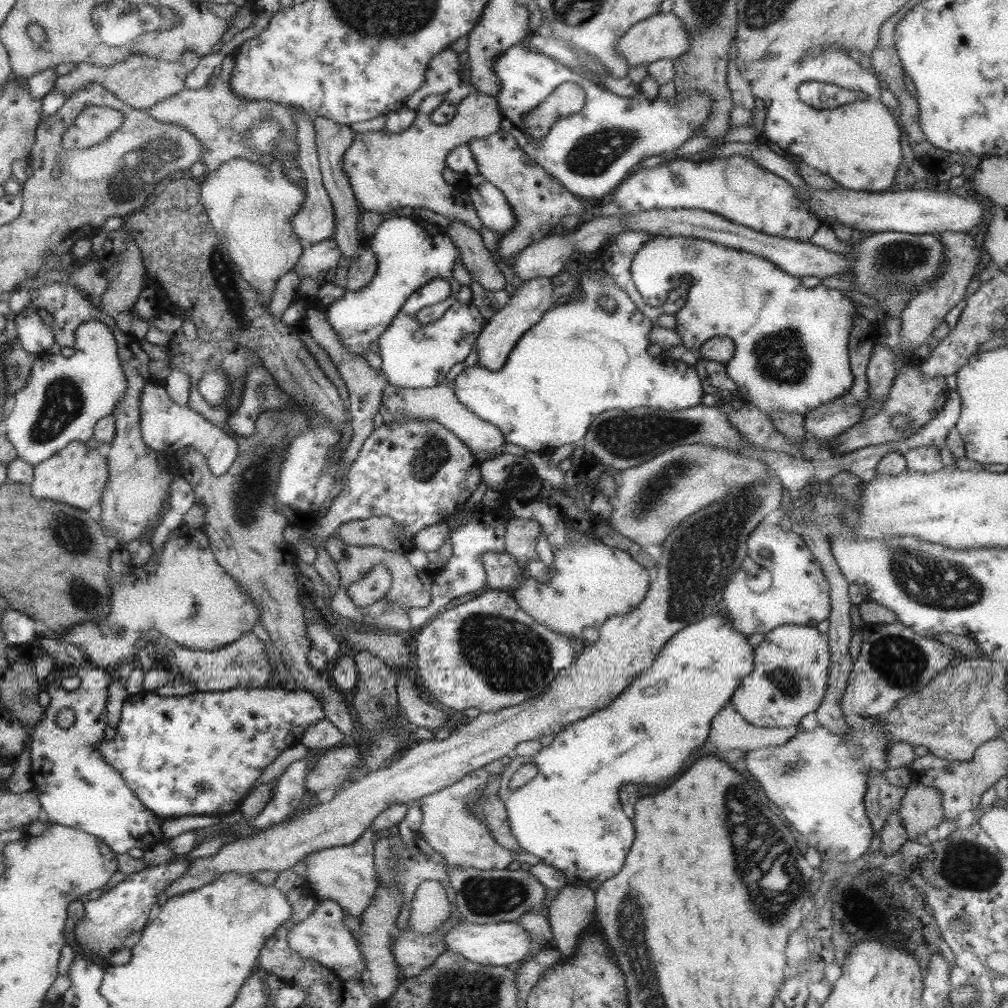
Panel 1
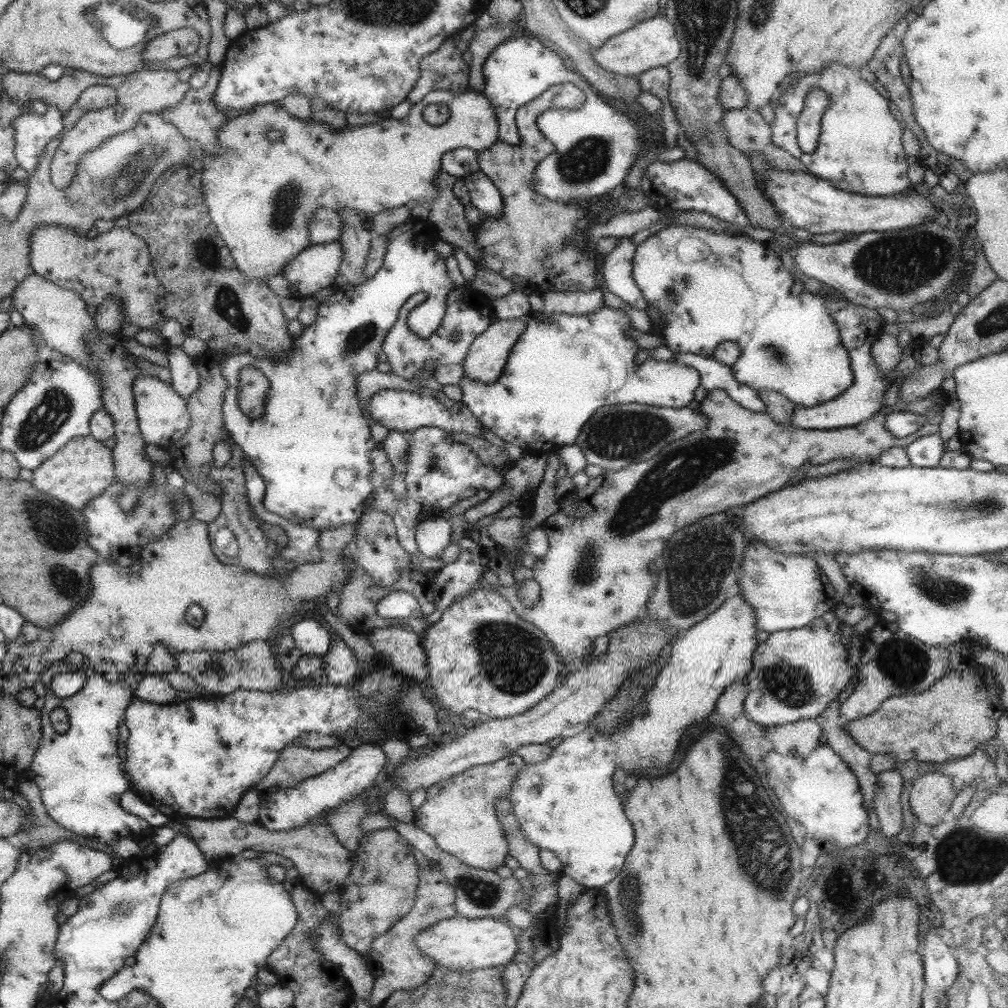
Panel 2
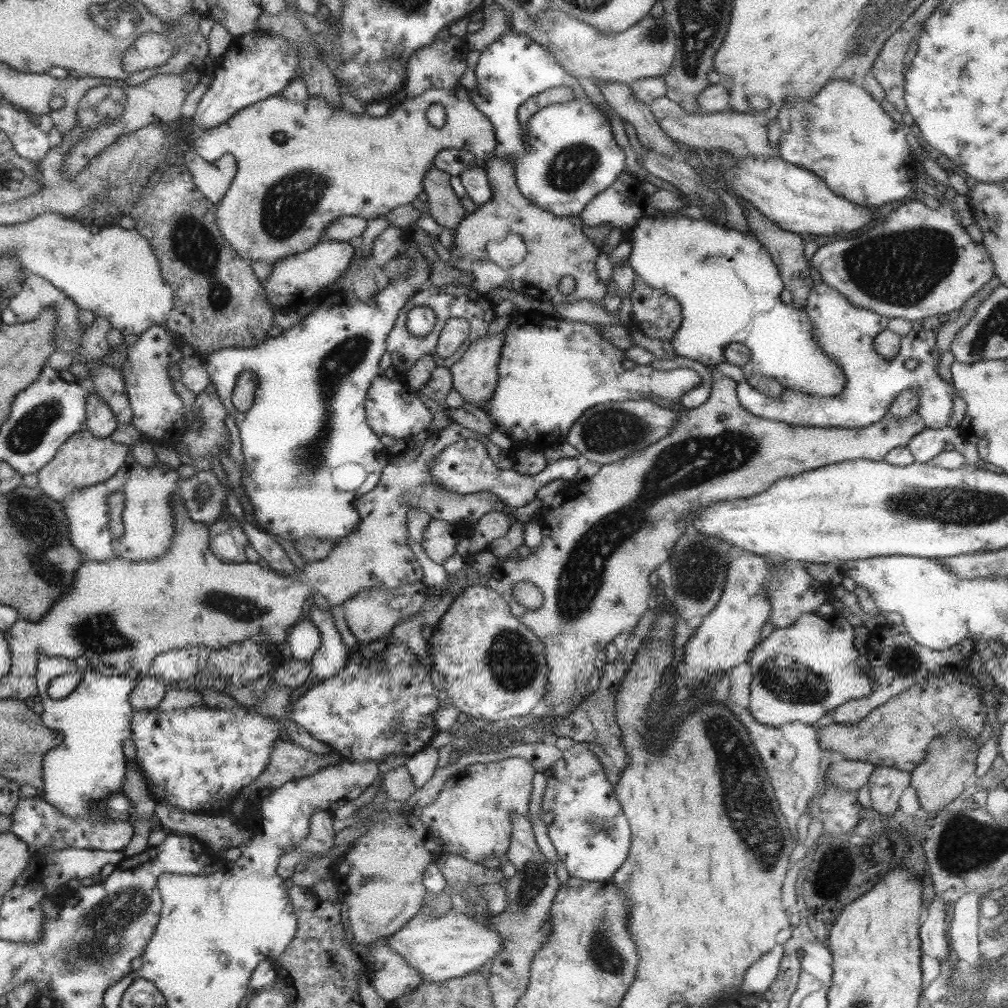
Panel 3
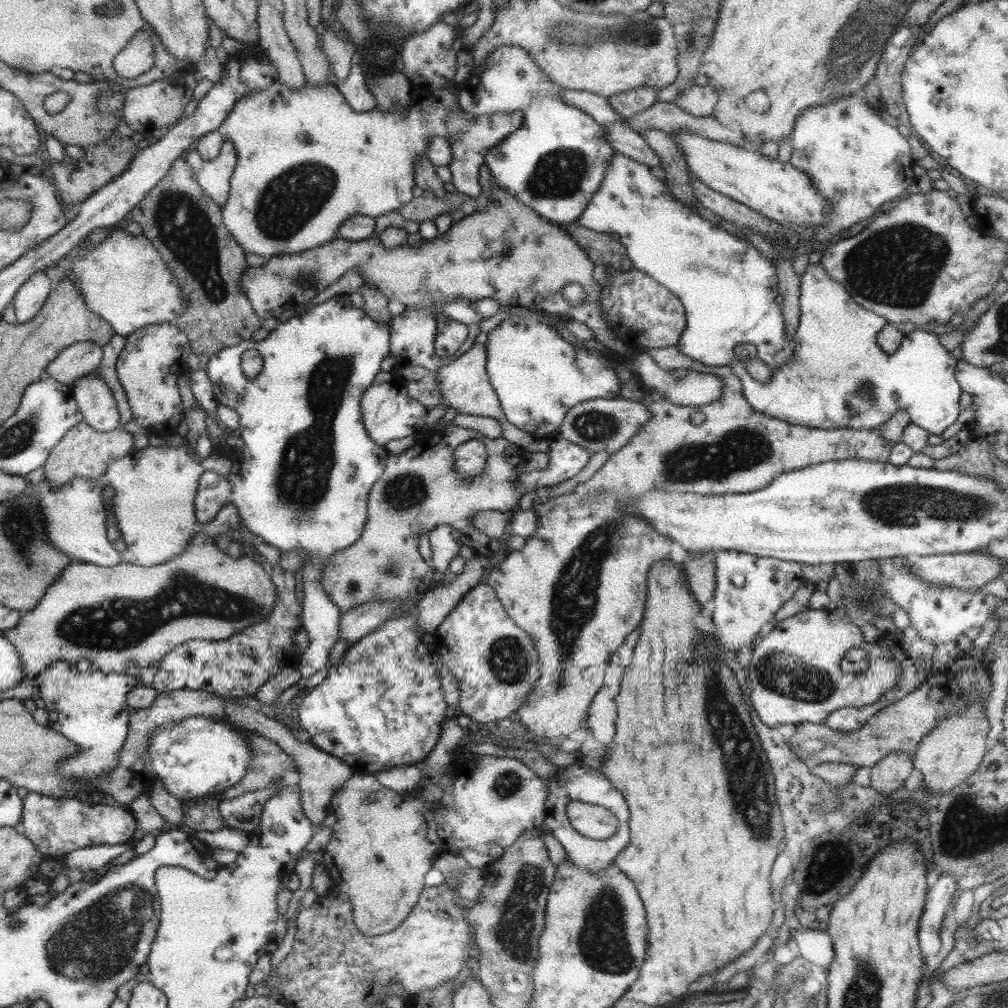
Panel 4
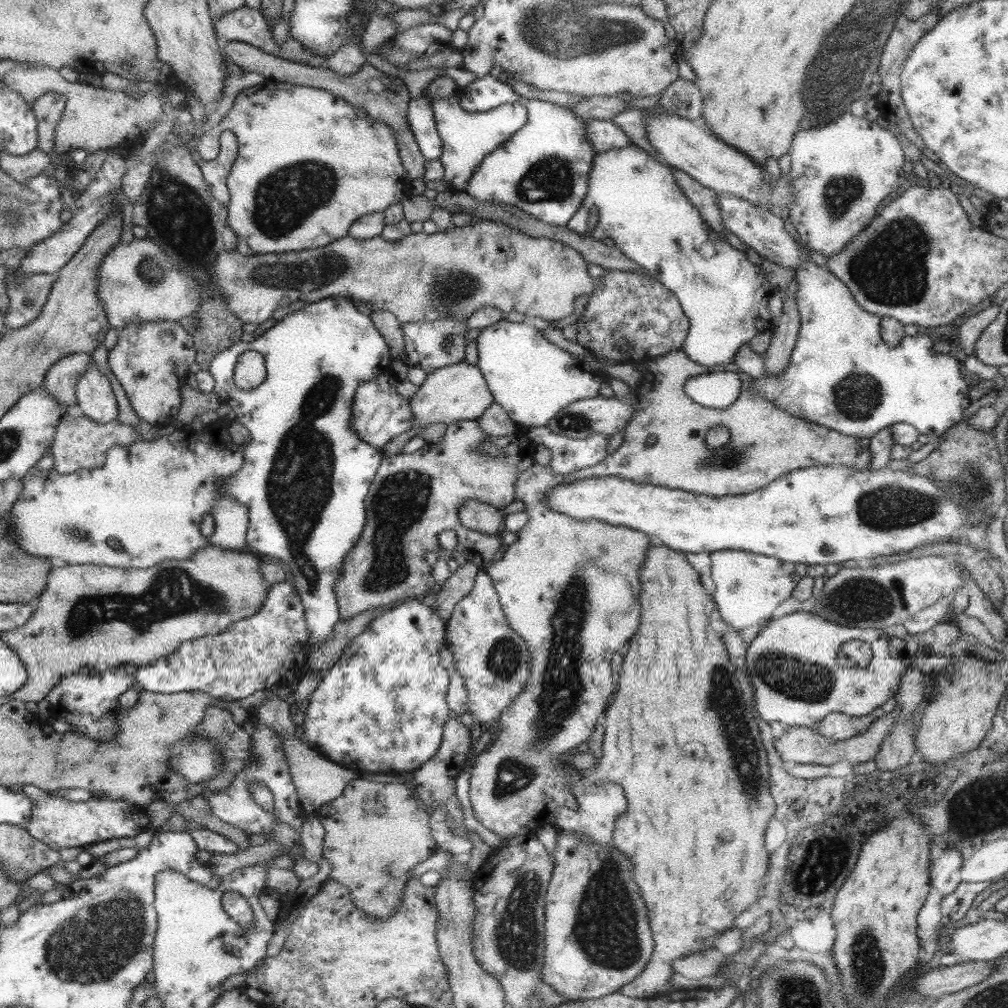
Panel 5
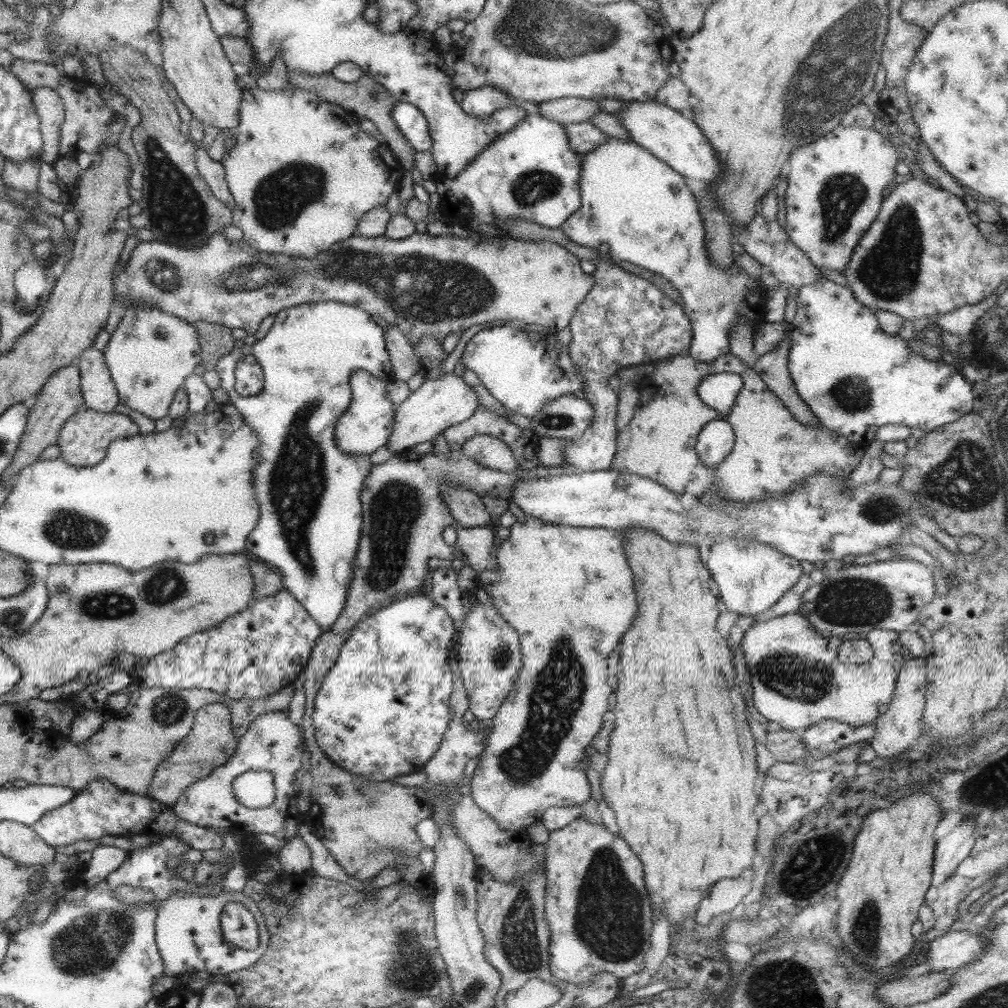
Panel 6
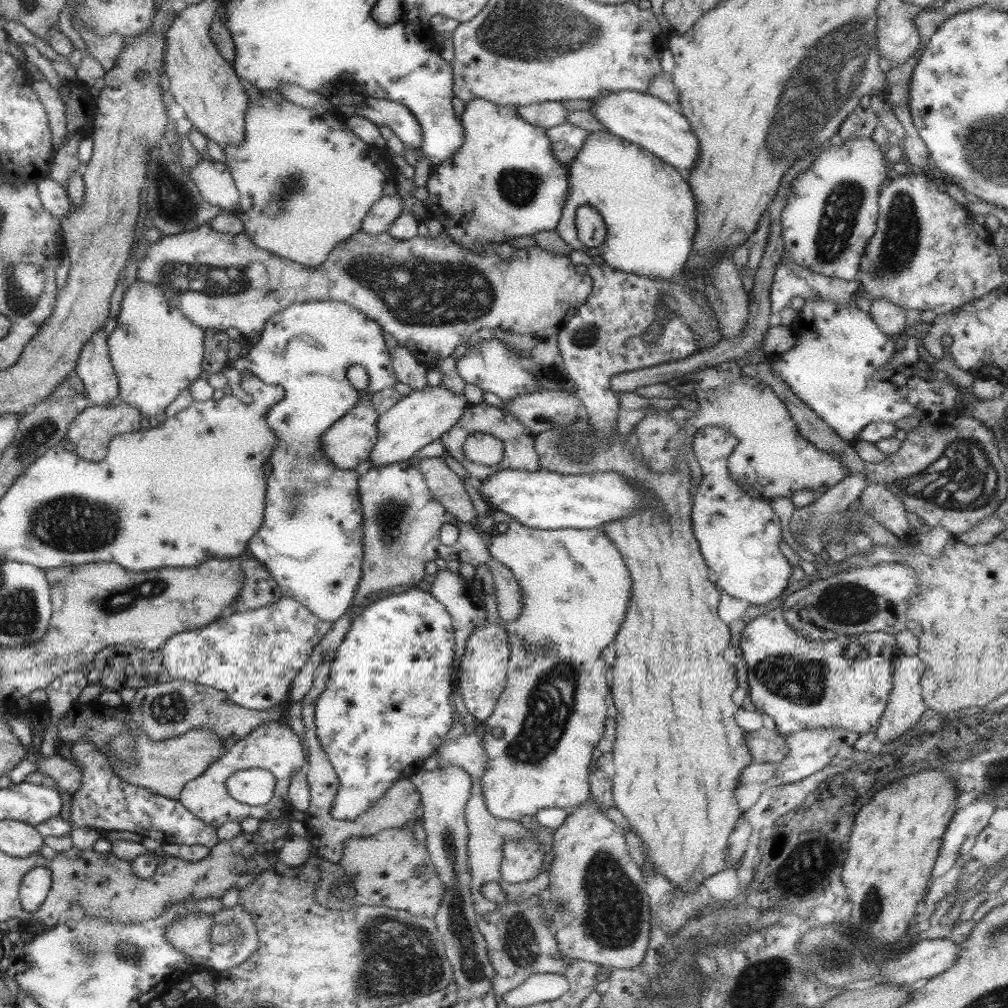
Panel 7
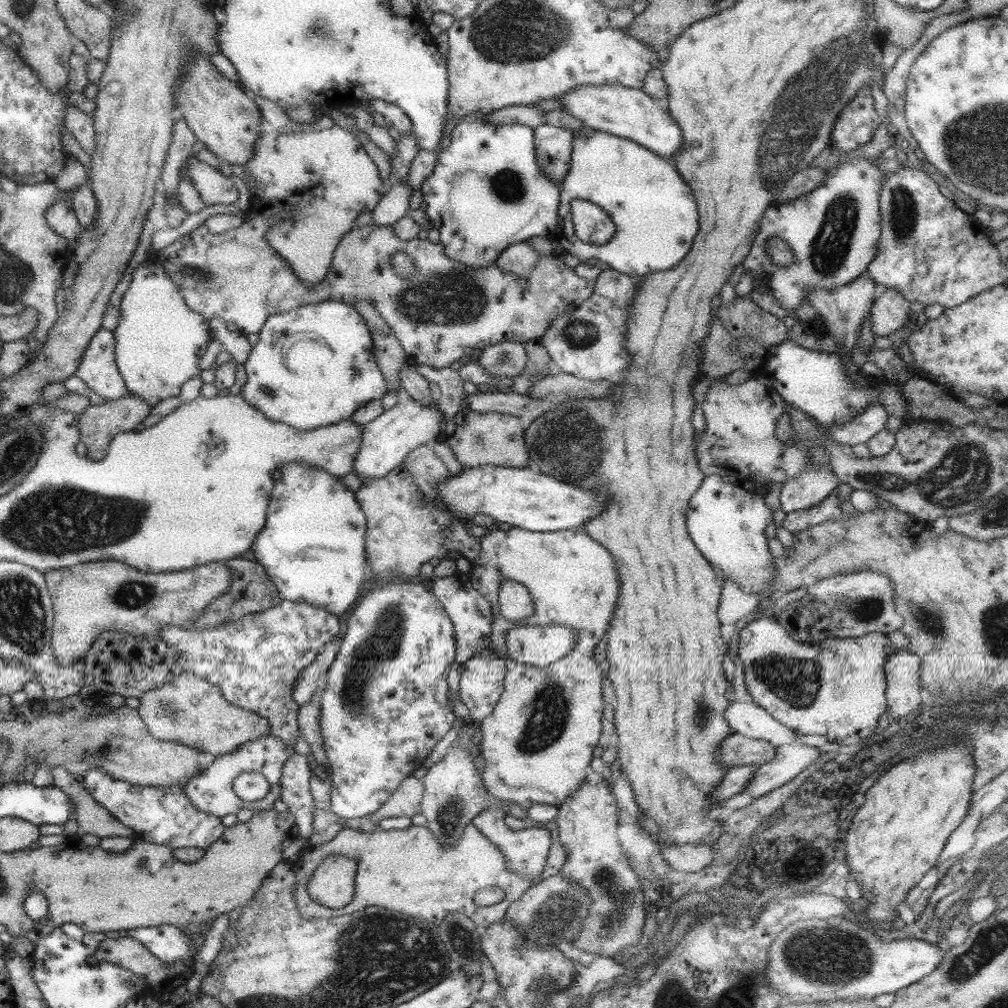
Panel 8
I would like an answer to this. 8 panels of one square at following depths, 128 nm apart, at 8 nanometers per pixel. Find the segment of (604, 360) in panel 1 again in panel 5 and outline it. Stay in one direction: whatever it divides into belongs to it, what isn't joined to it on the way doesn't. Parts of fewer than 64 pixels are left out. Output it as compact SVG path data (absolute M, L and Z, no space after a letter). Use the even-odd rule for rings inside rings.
M500 319L484 327L478 338L478 368L486 379L495 402L520 426L546 426L570 402L598 396L607 375L592 371L586 362L564 351L544 337L531 322Z

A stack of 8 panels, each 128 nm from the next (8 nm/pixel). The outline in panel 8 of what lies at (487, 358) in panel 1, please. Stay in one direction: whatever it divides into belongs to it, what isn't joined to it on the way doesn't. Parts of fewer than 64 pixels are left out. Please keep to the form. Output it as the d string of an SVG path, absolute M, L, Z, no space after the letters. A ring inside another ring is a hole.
M410 396L403 397L394 407L385 410L374 420L367 422L362 430L362 444L355 461L353 472L361 479L382 478L399 469L402 462L416 446L430 445L437 441L442 432L444 413L438 408L438 402L420 403Z

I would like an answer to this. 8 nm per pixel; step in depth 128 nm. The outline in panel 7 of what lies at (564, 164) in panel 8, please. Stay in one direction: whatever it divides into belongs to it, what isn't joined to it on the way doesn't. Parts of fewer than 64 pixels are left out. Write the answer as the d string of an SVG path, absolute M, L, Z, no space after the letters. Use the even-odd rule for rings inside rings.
M563 123L548 129L546 133L552 141L554 157L569 165L578 154L578 150L584 146L590 131L574 124Z

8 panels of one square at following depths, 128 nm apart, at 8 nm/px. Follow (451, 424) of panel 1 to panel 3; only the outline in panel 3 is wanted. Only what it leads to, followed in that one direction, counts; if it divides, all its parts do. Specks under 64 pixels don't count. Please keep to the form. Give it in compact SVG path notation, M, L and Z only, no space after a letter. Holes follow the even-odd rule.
M383 374L373 378L368 389L366 402L366 422L378 437L386 434L394 438L412 437L420 431L427 430L434 420L434 414L420 401L416 394L409 391L403 379L390 379Z

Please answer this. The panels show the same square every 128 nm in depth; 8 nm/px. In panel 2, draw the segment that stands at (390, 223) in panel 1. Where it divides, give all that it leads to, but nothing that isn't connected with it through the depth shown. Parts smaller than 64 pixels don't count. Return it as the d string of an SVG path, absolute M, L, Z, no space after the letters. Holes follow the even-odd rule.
M411 216L385 236L388 245L382 267L372 278L354 286L352 290L338 290L328 300L320 302L316 322L312 326L306 326L302 334L294 338L294 346L286 354L286 358L270 360L254 358L250 354L229 353L216 356L222 375L228 381L228 390L224 392L225 401L222 405L226 430L264 479L264 508L298 526L314 530L332 530L344 524L358 523L363 513L364 502L371 494L369 456L370 449L376 442L372 438L369 421L356 398L356 375L376 368L377 355L382 350L386 334L396 322L400 306L412 294L416 294L416 290L428 293L428 298L420 308L414 308L410 312L407 319L408 327L412 333L426 338L440 326L446 314L446 298L456 288L446 270L444 256L434 250L434 241L439 238L439 234L428 219ZM246 367L260 370L270 381L268 398L264 404L266 412L262 418L246 416L238 405L240 371ZM338 468L354 470L355 480L349 488L339 486L332 478Z

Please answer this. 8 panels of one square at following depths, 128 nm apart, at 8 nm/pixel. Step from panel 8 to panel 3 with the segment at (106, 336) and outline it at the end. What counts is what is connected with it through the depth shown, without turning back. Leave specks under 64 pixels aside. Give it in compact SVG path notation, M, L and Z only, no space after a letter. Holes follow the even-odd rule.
M88 388L88 402L86 402L85 416L87 430L98 438L110 436L118 426L118 420L110 406L98 396L95 389Z

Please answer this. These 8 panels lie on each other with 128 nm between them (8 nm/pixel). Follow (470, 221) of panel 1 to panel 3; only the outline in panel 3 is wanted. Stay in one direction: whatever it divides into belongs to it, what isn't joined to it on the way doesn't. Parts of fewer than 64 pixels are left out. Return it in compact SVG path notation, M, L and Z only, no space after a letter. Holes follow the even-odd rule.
M430 88L420 94L420 96L414 96L414 98L405 98L402 104L398 108L390 108L390 114L386 114L386 117L375 118L369 116L367 113L354 115L346 110L346 108L334 108L330 106L324 98L318 98L318 96L309 96L306 100L306 104L300 104L300 102L292 102L288 98L284 98L282 94L276 94L276 96L270 96L266 100L260 100L238 110L229 120L202 132L201 136L198 136L193 141L192 148L208 162L216 162L223 154L230 154L235 158L238 170L234 175L234 180L230 183L228 191L224 193L224 197L220 199L220 203L216 204L216 224L220 229L220 232L226 238L226 242L230 244L230 248L238 254L244 261L252 263L263 263L269 266L274 266L277 261L282 261L284 258L293 256L312 248L318 241L325 240L324 229L328 227L330 222L336 220L336 218L344 215L356 215L362 218L380 218L387 216L387 214L398 206L404 206L411 204L411 202L423 192L422 178L428 172L428 168L434 167L434 158L440 150L446 150L446 148L454 149L466 149L473 152L476 157L489 161L494 154L494 148L496 148L496 139L494 128L491 125L491 121L477 108L474 103L470 101L470 91L460 88L458 92L454 89L437 89ZM439 104L445 109L446 121L444 126L440 129L435 129L434 126L427 122L426 114L430 108L430 105ZM276 132L284 132L286 141L278 142L273 139L273 134Z

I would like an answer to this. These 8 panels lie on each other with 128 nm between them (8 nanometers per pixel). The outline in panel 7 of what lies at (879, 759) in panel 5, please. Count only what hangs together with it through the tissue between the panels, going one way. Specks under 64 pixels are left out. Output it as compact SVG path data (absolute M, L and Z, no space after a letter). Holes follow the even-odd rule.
M901 655L894 660L892 668L892 690L884 714L880 717L879 725L875 730L876 739L882 744L896 740L908 730L912 730L920 720L920 716L927 709L921 695L921 676L925 670L924 661L918 656Z

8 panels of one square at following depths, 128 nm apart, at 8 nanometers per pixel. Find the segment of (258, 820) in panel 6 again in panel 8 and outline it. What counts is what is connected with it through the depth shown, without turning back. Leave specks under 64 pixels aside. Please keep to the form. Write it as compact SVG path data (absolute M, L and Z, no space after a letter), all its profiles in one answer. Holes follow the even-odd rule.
M270 734L259 737L253 742L246 742L238 749L234 749L232 753L217 756L208 768L203 769L202 773L196 775L184 785L184 792L190 798L194 808L220 818L228 816L228 814L238 814L240 810L254 810L255 813L272 810L274 809L274 802L280 800L280 794L282 794L282 785L280 785L282 768L284 768L286 760L294 753L296 753L296 750L293 749L293 746L285 744L280 738L275 738ZM254 771L262 773L268 779L270 783L268 794L262 800L240 800L232 788L232 781L240 773Z

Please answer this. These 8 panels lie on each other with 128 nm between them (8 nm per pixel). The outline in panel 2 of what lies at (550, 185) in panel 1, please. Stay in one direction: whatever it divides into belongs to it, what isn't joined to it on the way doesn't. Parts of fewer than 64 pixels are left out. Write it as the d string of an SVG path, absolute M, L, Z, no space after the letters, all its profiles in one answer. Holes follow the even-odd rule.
M560 83L552 85L546 89L541 96L534 98L532 102L524 104L518 108L515 124L517 125L518 134L522 142L518 145L506 143L497 139L494 145L490 145L477 152L478 164L482 171L496 185L496 188L502 193L504 198L504 208L502 208L502 216L496 218L497 222L486 222L485 226L475 226L473 228L476 235L476 245L485 251L486 256L483 258L483 264L490 269L501 273L506 279L513 280L515 276L524 276L528 284L536 289L538 293L546 291L589 291L599 286L599 258L591 259L586 255L586 243L588 242L586 231L576 228L576 222L580 218L584 218L587 213L586 204L582 201L570 200L552 201L548 197L534 191L532 182L534 182L534 172L536 166L547 154L553 150L553 144L541 133L537 126L539 115L546 113L546 110L555 110L558 108L579 108L585 102L584 91L572 83ZM504 238L516 242L516 255L513 258L498 258L494 253L494 244L502 242Z

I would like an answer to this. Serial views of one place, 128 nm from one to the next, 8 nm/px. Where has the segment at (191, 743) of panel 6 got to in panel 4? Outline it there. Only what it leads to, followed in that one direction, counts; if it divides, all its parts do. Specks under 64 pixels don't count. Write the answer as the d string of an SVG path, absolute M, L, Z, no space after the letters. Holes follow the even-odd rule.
M238 727L238 729L249 736L254 756L246 768L246 776L238 784L222 790L222 794L219 795L220 799L238 798L246 792L264 790L264 788L272 786L276 780L282 782L286 772L298 771L292 754L286 753L276 742L246 731L242 727Z

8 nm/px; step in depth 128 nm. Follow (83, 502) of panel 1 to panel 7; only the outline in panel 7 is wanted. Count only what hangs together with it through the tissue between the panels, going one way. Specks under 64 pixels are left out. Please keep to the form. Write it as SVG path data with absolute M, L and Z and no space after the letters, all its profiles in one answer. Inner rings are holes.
M120 403L117 406L98 406L90 404L70 423L67 430L69 446L78 454L79 458L84 460L92 460L92 462L100 462L106 458L106 446L117 434L131 433L138 431L142 414L132 408L130 404Z

